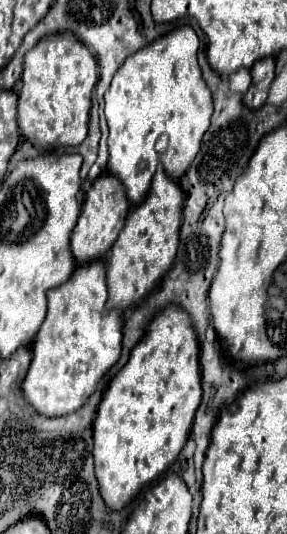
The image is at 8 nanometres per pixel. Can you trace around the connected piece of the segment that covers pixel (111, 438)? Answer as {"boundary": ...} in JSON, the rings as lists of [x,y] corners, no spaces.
{"boundary":[[[168,305],[164,307],[152,323],[146,327],[144,337],[138,341],[138,345],[132,349],[128,363],[120,369],[120,373],[112,379],[108,391],[104,393],[96,421],[94,421],[94,467],[96,467],[96,479],[100,485],[102,499],[106,501],[108,509],[118,511],[122,509],[130,499],[134,499],[140,489],[156,479],[162,471],[170,467],[170,463],[178,457],[182,451],[194,413],[198,409],[198,403],[202,399],[202,385],[200,385],[200,341],[194,331],[194,325],[190,323],[190,317],[186,311]]]}

